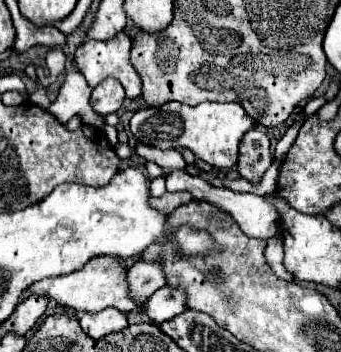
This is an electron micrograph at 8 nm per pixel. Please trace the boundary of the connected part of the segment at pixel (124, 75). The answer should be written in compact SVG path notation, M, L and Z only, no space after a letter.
M122 31L110 41L86 41L76 49L74 61L90 87L96 87L106 77L114 77L122 83L128 99L138 99L140 77L130 65L130 47L132 41Z

